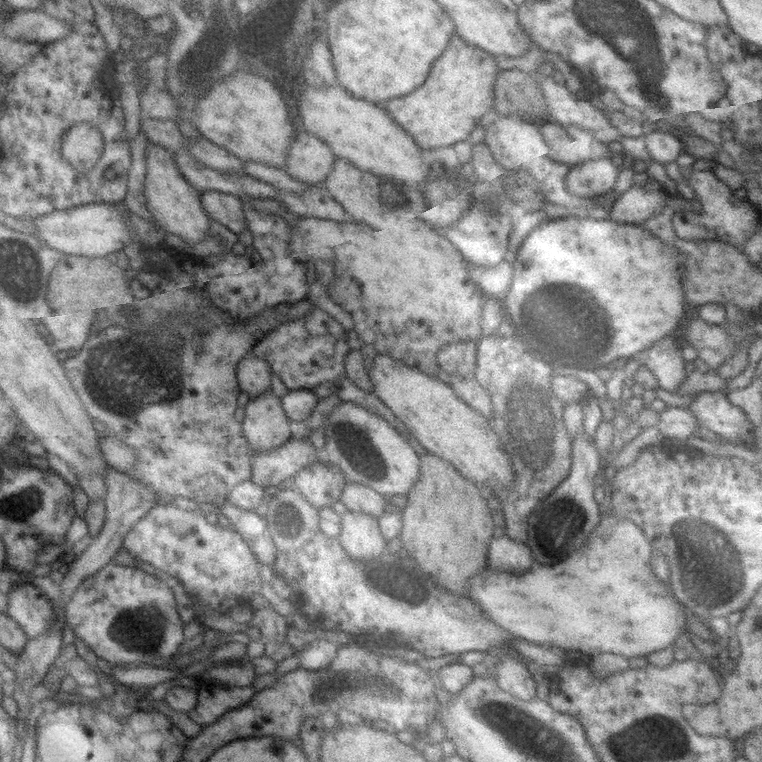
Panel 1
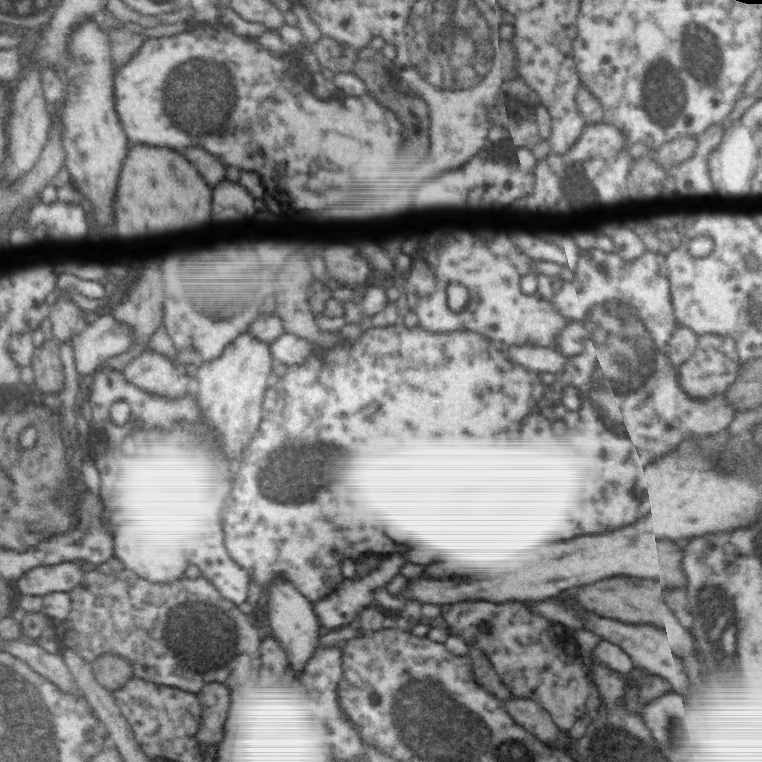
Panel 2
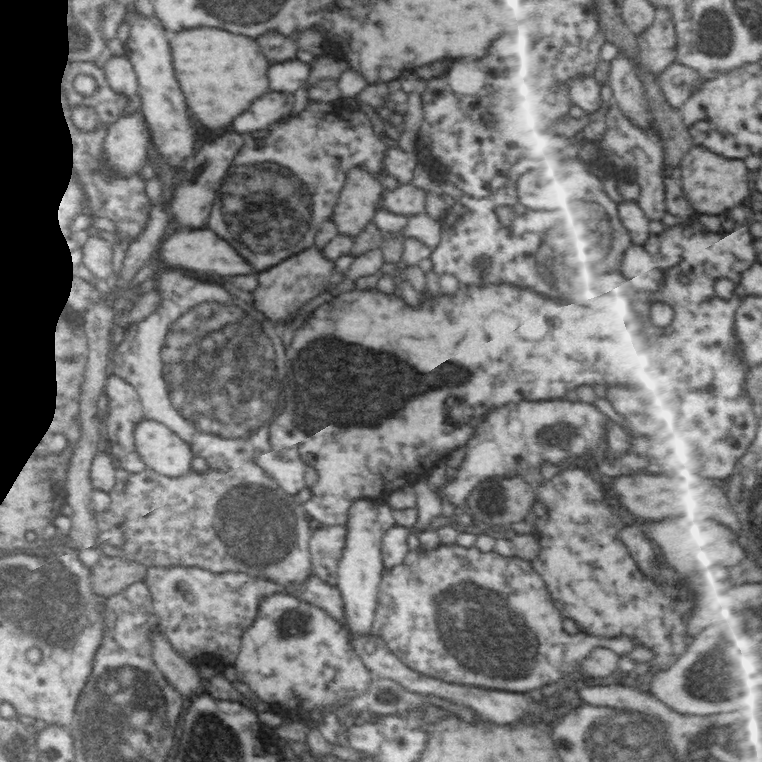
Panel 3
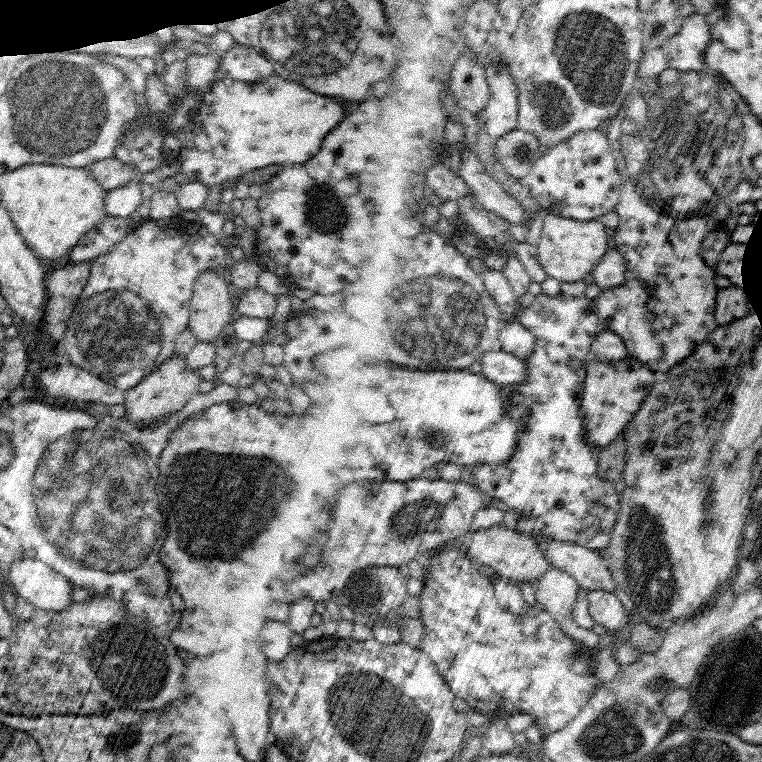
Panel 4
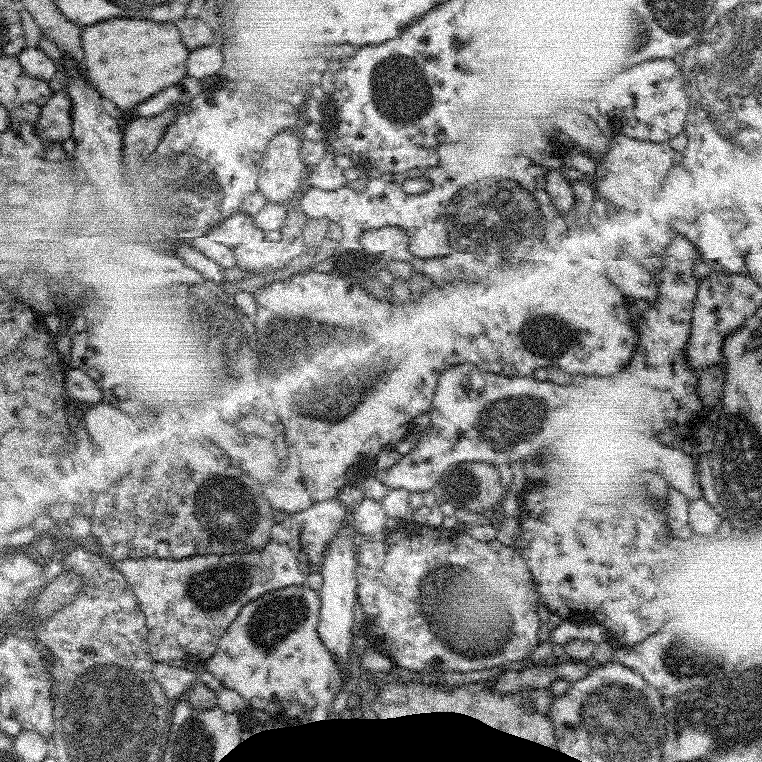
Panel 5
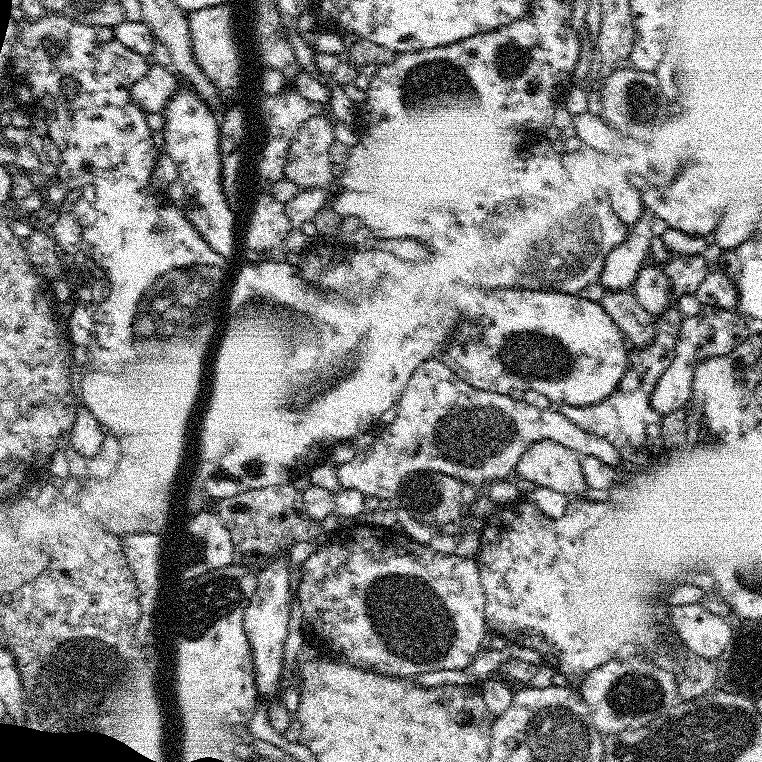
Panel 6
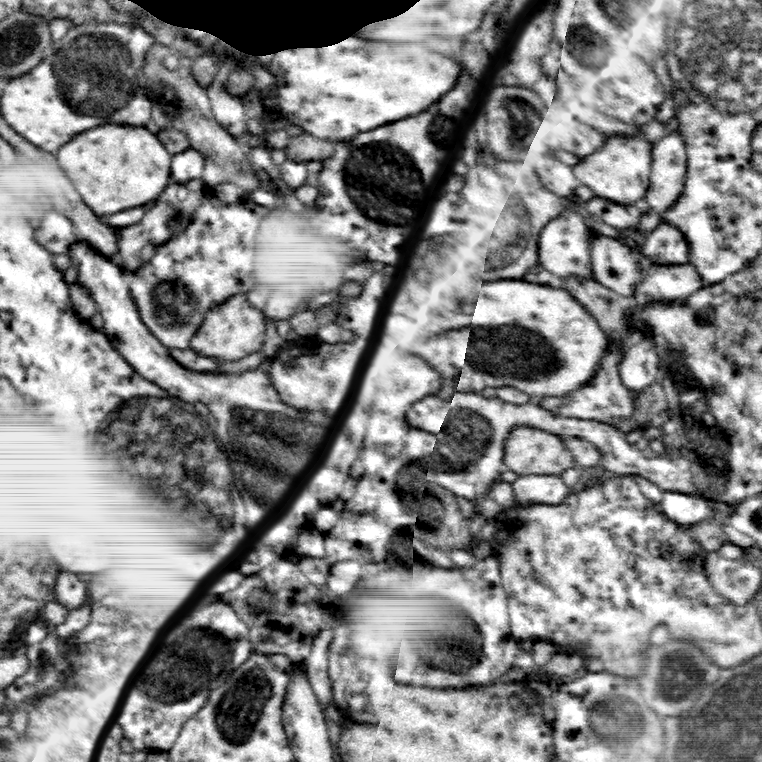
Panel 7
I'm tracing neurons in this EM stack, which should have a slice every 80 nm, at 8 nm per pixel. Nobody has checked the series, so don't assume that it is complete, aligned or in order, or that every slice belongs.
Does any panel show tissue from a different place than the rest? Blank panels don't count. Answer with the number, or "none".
1

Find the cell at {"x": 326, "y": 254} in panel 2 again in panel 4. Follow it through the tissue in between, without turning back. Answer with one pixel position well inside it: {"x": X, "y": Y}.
{"x": 257, "y": 303}

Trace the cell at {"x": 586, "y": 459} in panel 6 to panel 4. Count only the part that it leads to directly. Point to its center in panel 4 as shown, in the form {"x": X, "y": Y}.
{"x": 588, "y": 567}

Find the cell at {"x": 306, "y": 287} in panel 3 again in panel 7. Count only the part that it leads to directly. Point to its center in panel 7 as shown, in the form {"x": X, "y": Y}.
{"x": 232, "y": 330}

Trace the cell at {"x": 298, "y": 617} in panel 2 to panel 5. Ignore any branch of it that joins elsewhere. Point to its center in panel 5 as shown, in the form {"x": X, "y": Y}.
{"x": 338, "y": 596}

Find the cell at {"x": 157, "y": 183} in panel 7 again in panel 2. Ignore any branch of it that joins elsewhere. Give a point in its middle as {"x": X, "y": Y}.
{"x": 163, "y": 209}

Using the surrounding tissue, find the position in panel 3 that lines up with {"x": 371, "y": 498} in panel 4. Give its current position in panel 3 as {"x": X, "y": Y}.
{"x": 511, "y": 411}

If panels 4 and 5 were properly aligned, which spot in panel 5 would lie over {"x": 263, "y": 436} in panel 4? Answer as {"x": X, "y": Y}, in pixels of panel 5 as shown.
{"x": 362, "y": 313}

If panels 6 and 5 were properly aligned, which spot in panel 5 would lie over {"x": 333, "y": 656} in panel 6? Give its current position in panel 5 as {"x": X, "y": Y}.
{"x": 399, "y": 657}

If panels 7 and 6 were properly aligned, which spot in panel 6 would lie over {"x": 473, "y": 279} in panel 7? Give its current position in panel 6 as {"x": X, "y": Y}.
{"x": 552, "y": 246}

